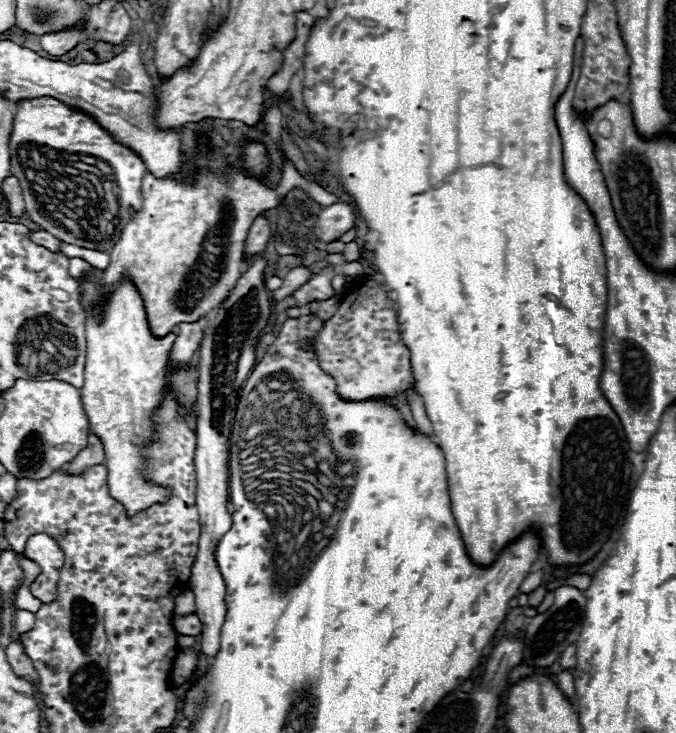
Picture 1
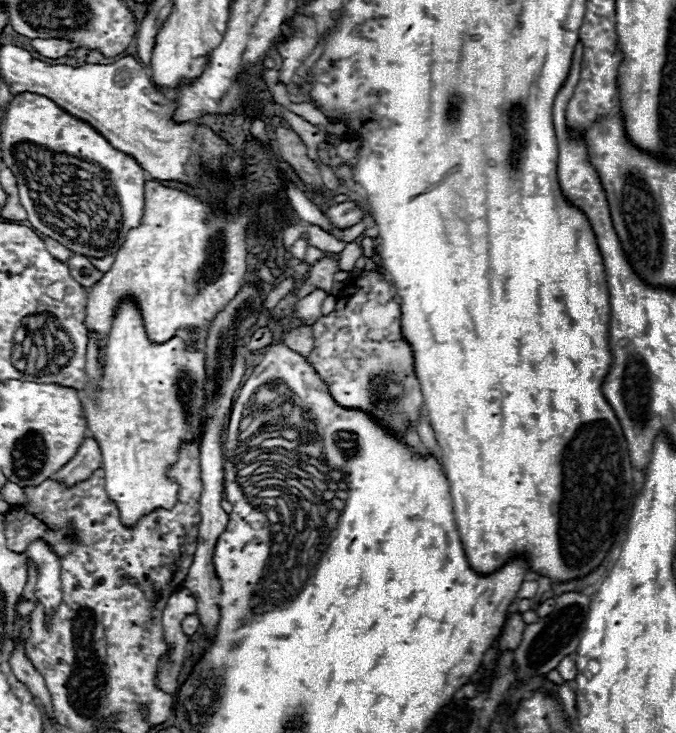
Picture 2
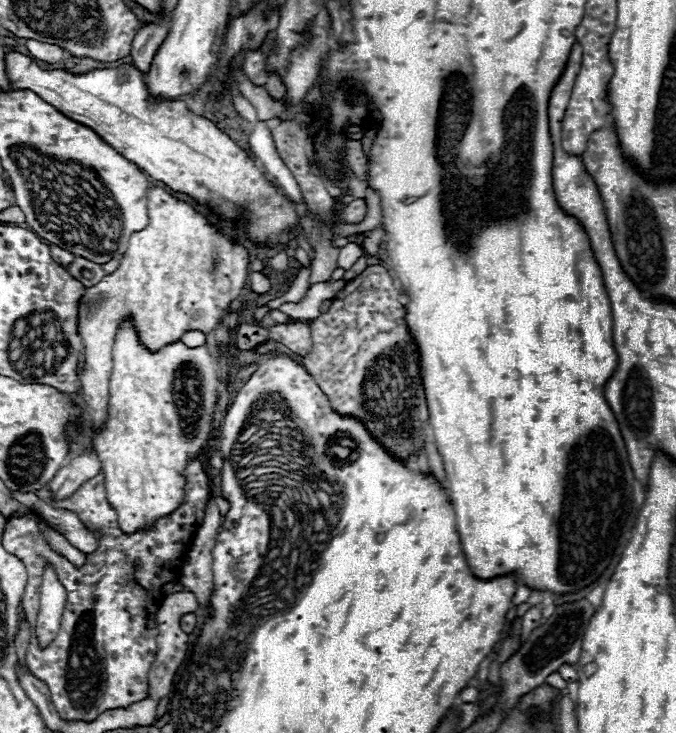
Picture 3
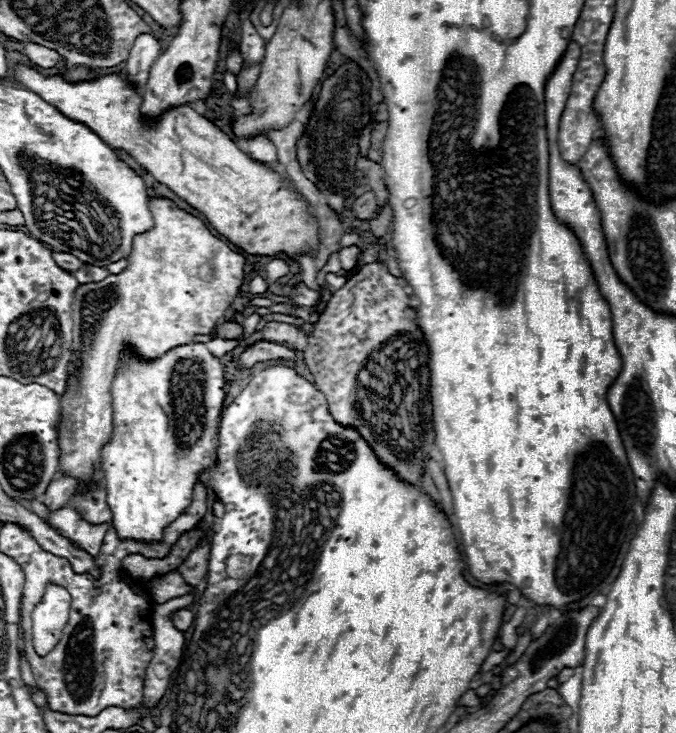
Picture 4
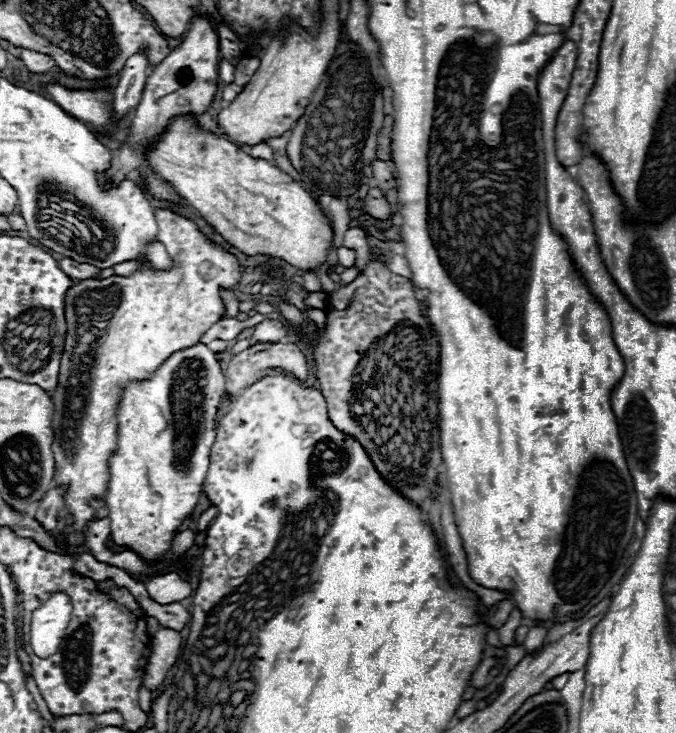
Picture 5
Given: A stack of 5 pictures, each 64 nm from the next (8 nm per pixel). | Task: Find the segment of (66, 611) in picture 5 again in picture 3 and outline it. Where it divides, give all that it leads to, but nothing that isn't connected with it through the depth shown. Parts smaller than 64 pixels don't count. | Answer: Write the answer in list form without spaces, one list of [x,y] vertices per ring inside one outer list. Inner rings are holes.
[[[46,564],[42,574],[42,584],[40,584],[40,614],[36,626],[36,636],[42,648],[56,638],[64,604],[66,604],[66,590],[56,578],[52,564]]]

